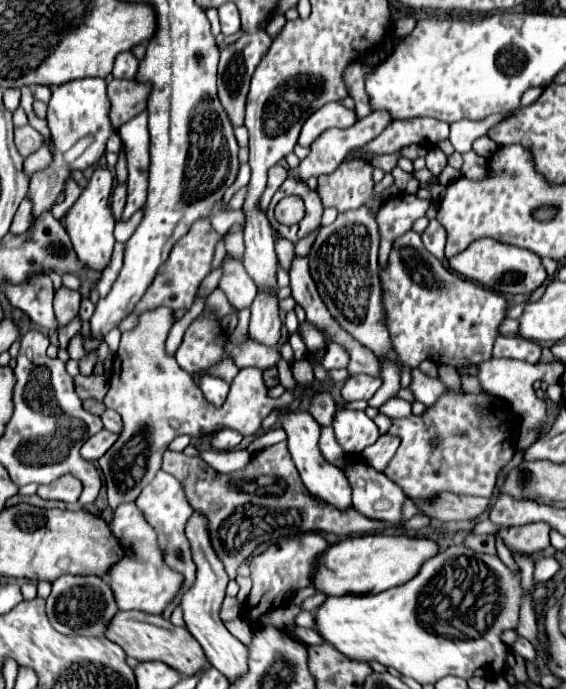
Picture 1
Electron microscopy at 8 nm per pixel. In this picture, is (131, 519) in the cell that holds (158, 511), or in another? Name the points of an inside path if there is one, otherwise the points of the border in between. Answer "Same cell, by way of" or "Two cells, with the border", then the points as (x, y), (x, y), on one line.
Two cells, with the border (135, 502), (135, 505), (141, 510), (145, 521), (148, 521), (149, 525), (155, 530), (155, 533), (157, 533), (157, 543), (162, 552)

